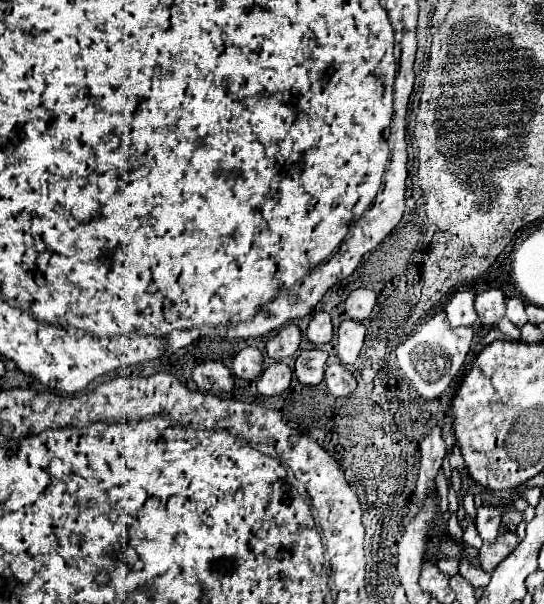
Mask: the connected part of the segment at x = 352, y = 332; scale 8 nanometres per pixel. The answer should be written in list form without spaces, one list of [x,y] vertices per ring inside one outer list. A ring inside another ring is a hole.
[[[353,319],[341,321],[337,331],[337,357],[341,363],[353,363],[365,339],[365,325]]]

